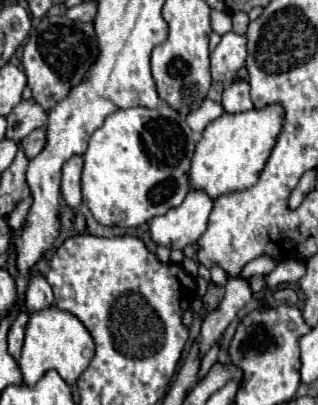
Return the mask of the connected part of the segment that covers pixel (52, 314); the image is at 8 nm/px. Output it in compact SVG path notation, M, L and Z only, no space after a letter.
M49 306L45 310L29 312L29 322L25 330L25 344L21 358L17 360L19 370L23 374L23 382L27 386L33 386L47 370L57 370L59 376L67 384L75 384L81 372L89 366L91 358L95 354L95 344L87 328L75 314L67 310L59 310L57 306Z

